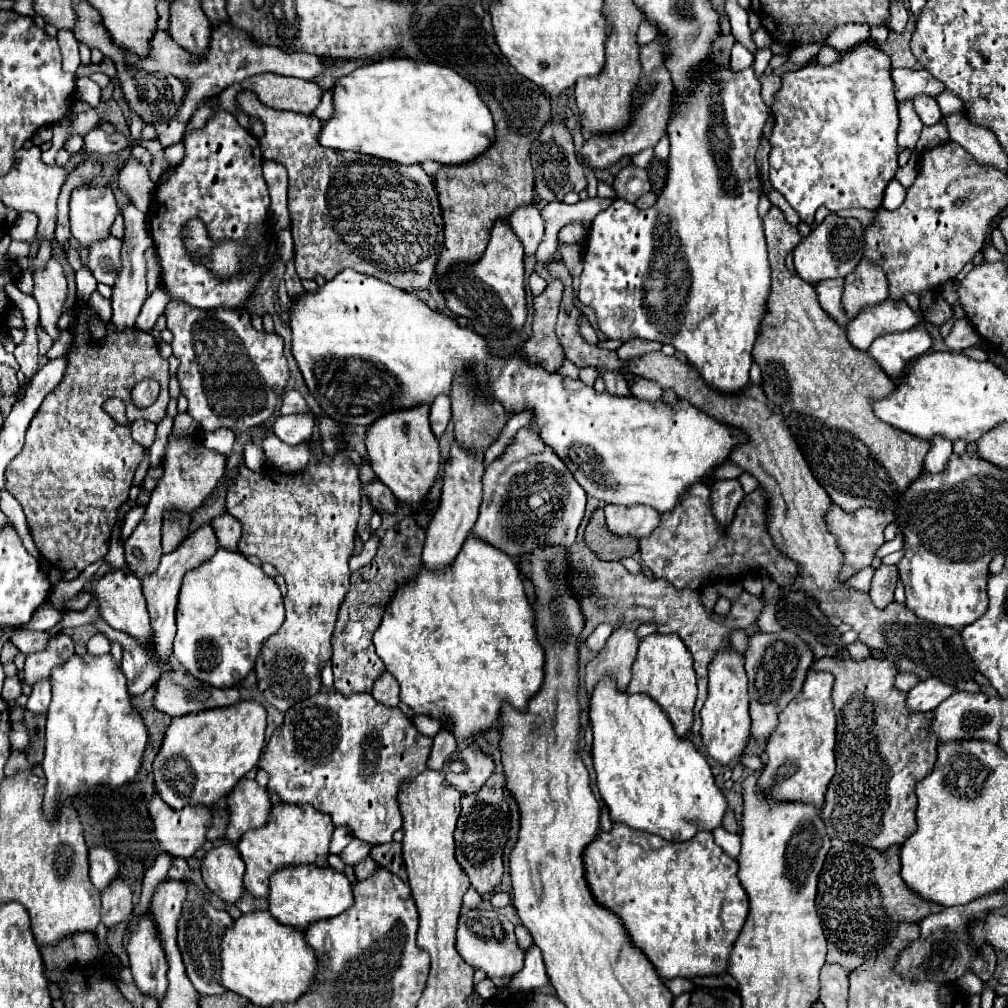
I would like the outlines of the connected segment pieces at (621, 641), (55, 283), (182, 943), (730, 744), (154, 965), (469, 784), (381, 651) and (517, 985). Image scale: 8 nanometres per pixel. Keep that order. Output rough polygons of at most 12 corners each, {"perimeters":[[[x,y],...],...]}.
{"perimeters":[[[635,629],[613,631],[585,667],[587,701],[603,677],[627,689],[639,639]],[[51,259],[33,275],[41,327],[53,341],[65,311],[67,281]],[[191,885],[179,949],[195,991],[217,997],[221,935],[233,925]],[[743,657],[709,665],[701,739],[721,765],[751,737]],[[141,917],[127,947],[133,983],[167,993],[167,961],[153,925]],[[467,747],[445,761],[451,787],[475,795],[495,773],[483,751]],[[467,537],[389,603],[377,655],[457,741],[525,711],[545,651],[519,567]],[[531,945],[521,975],[511,991],[533,991],[549,985],[541,951]]]}

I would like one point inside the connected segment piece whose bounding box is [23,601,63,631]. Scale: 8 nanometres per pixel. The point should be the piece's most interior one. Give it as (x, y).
(45, 617)

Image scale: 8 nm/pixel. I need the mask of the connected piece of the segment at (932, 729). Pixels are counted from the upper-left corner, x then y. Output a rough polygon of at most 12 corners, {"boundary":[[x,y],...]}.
{"boundary":[[955,691],[929,733],[997,743],[1001,697]]}

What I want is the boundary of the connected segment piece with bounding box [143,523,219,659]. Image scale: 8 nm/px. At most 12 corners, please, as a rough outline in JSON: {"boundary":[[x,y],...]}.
{"boundary":[[211,523],[161,557],[143,581],[161,659],[171,655],[185,573],[219,549]]}

